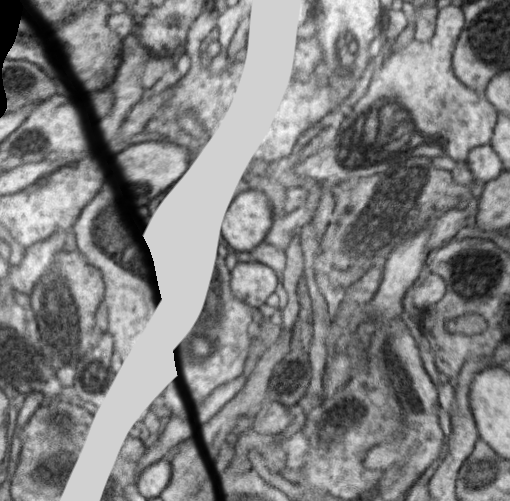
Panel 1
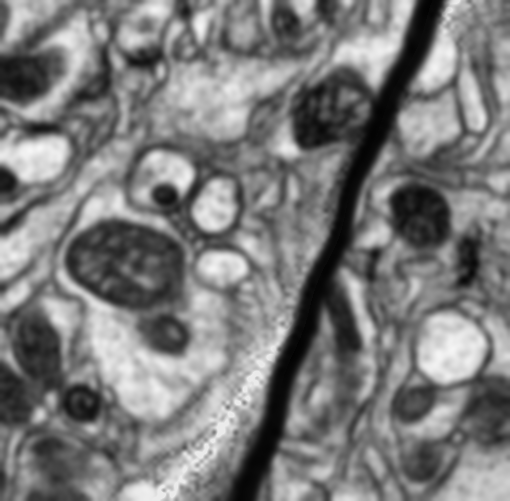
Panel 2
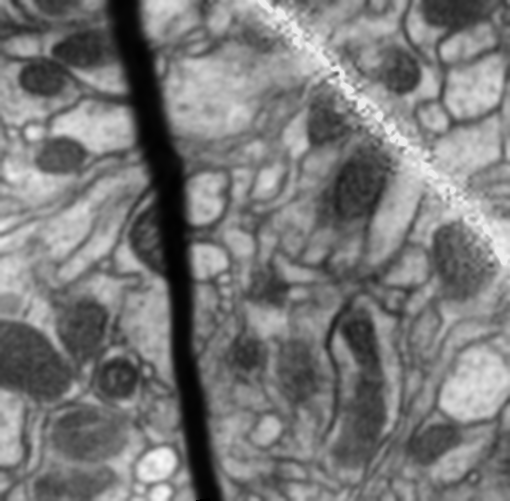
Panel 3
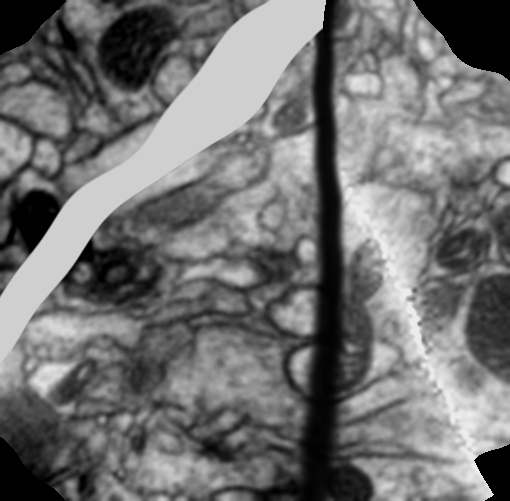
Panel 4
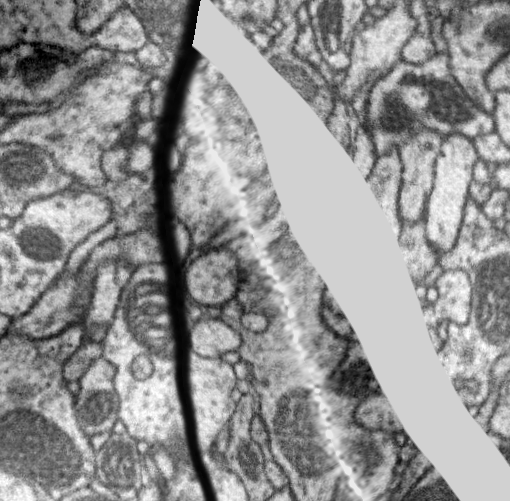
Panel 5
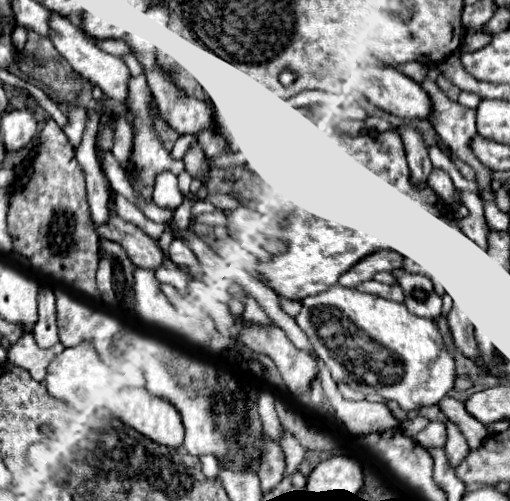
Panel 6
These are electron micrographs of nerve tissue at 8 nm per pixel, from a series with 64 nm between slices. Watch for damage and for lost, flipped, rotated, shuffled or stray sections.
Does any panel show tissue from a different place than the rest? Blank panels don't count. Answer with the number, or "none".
6

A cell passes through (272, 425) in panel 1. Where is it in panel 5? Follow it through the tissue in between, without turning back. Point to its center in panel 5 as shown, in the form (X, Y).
(278, 478)

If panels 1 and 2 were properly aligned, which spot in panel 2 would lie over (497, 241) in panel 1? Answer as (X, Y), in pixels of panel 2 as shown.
(429, 176)

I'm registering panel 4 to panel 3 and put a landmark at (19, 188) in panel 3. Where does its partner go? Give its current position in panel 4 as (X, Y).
(404, 488)

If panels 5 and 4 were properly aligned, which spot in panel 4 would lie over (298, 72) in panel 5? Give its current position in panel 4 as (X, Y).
(131, 375)

